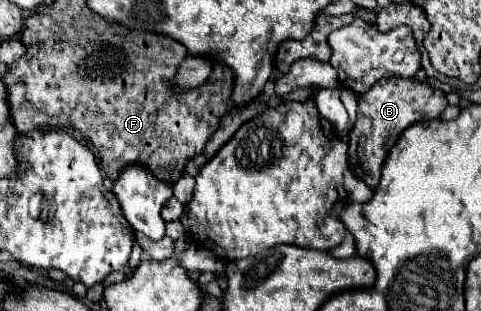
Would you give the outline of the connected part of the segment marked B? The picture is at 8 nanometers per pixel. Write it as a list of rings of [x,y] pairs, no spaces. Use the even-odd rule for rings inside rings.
[[[390,77],[384,81],[376,81],[372,89],[368,89],[358,97],[358,119],[350,129],[350,141],[348,141],[350,145],[348,157],[352,173],[358,179],[362,179],[370,189],[374,189],[380,181],[384,159],[392,149],[392,145],[396,143],[396,139],[400,137],[400,133],[412,123],[440,117],[446,105],[448,101],[440,89],[432,89],[430,85],[420,83],[416,79]]]

